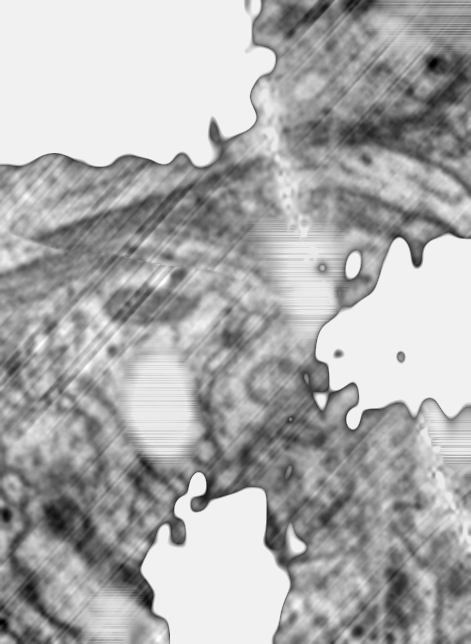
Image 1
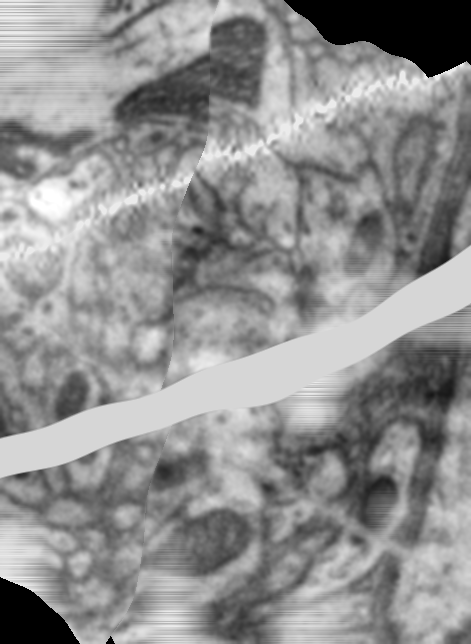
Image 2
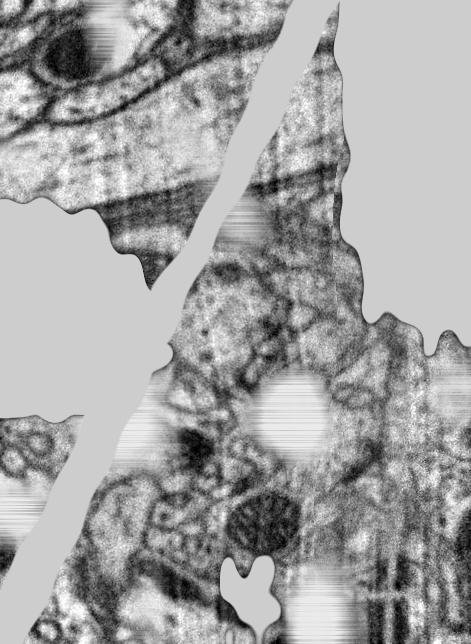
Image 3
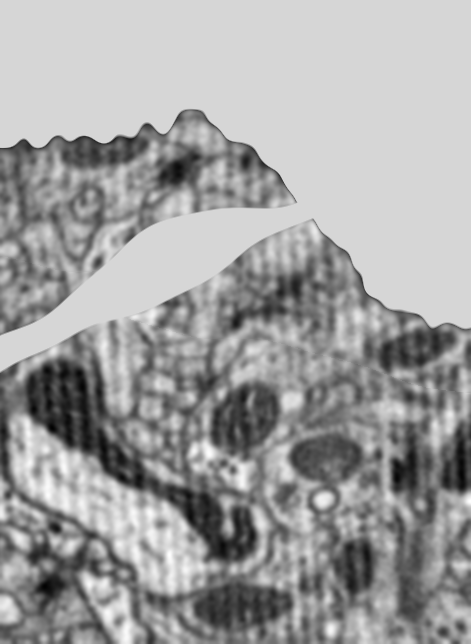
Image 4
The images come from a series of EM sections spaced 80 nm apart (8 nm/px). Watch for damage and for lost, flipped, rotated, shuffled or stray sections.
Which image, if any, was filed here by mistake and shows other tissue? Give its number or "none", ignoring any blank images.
none

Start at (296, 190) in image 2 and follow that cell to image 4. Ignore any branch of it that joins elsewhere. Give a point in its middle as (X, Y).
(113, 246)

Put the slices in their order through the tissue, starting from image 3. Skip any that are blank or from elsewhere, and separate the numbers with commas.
3, 1, 4, 2

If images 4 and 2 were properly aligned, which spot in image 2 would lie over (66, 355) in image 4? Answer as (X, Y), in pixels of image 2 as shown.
(255, 89)

